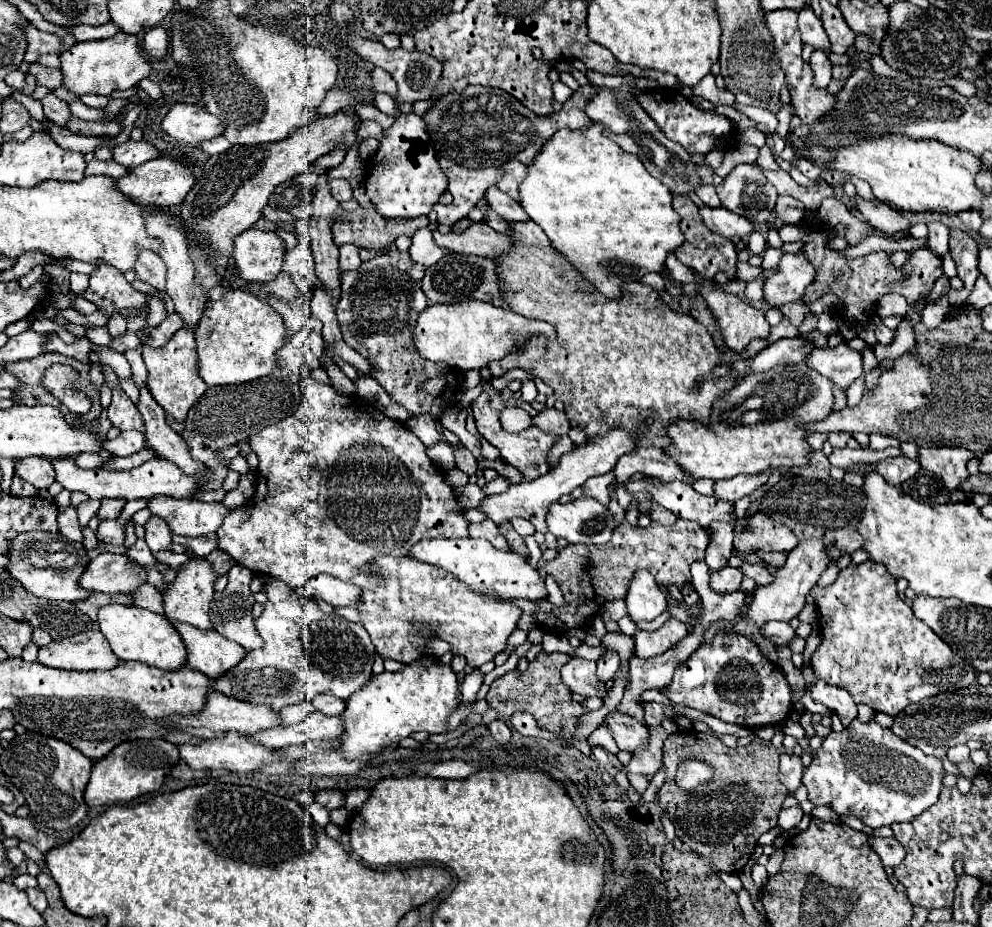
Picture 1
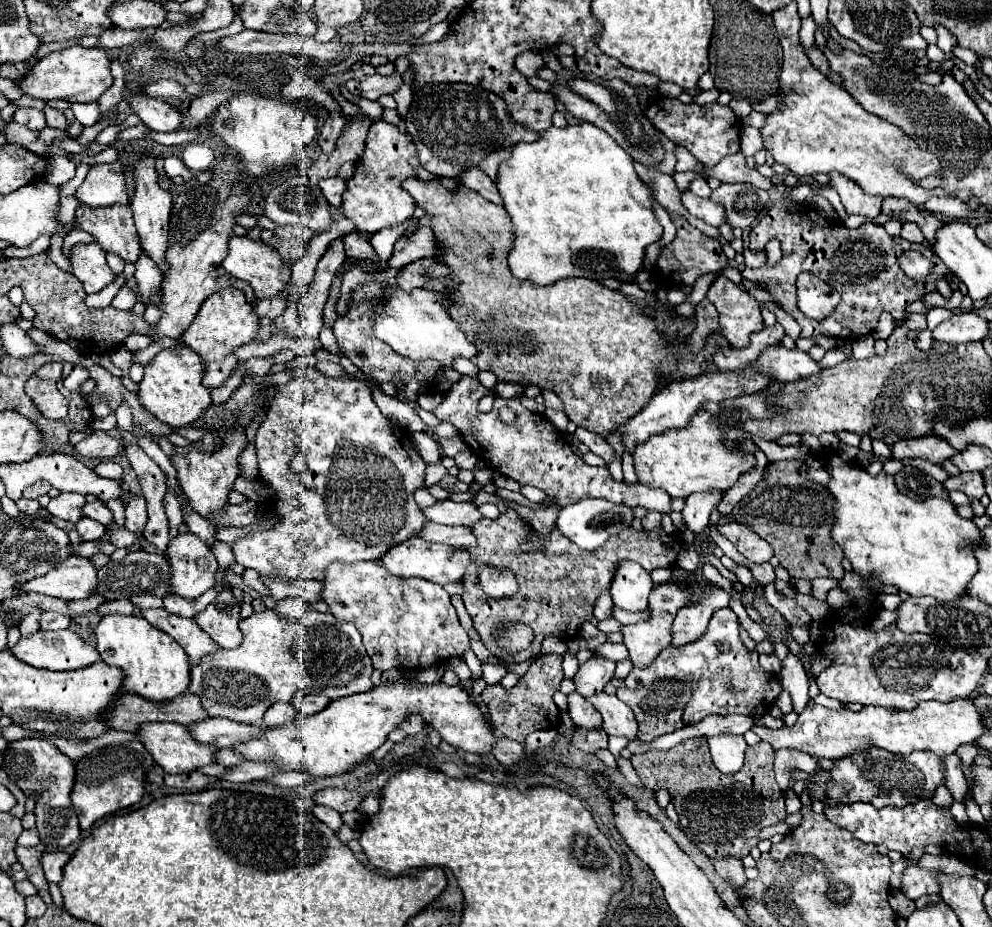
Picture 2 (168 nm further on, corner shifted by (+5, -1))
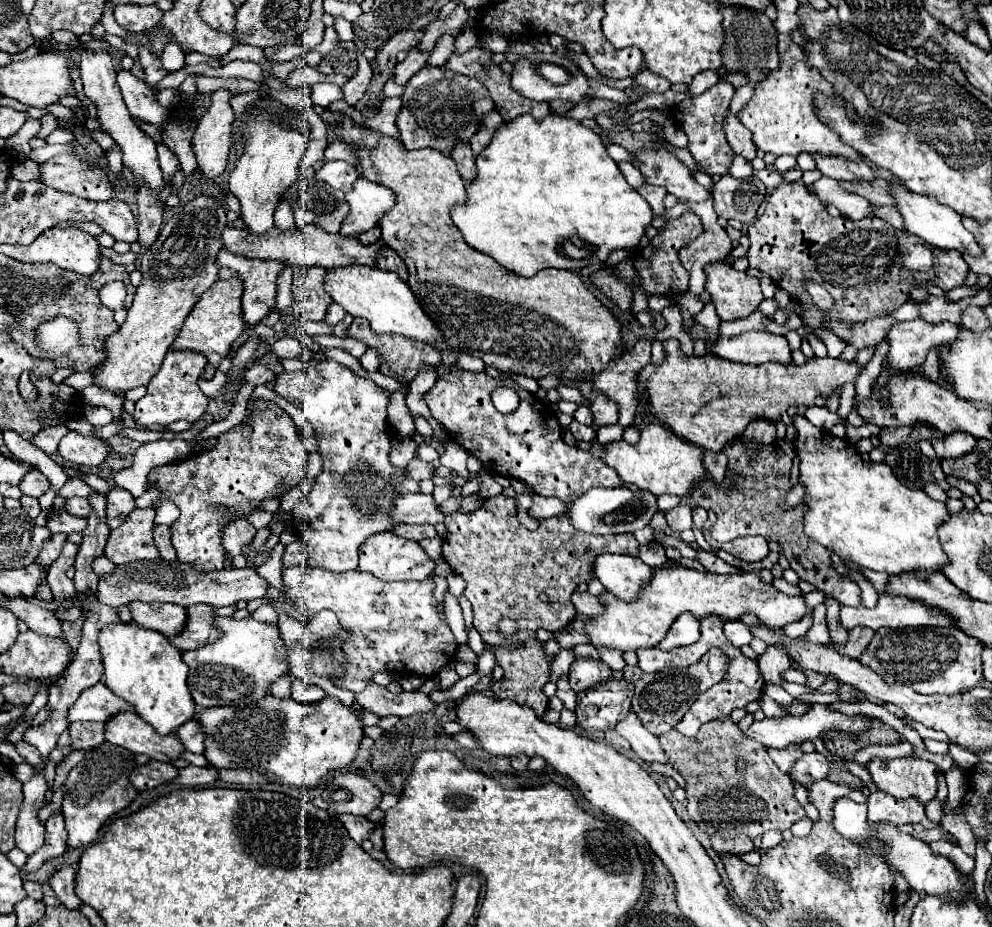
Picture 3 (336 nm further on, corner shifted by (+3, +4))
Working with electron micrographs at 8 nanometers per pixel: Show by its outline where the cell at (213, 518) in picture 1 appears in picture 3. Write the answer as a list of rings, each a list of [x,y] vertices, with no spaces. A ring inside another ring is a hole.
[[[255,509],[255,513],[251,513],[251,517],[247,517],[247,521],[249,521],[255,529],[267,527],[271,519],[273,519],[273,515],[267,513],[267,511],[263,511],[263,509]]]

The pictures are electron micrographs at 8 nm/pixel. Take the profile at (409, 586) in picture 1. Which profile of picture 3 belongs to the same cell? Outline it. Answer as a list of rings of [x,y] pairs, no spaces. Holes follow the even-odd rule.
[[[301,563],[297,567],[283,571],[283,593],[289,601],[277,599],[279,607],[287,611],[291,617],[299,619],[301,623],[309,623],[311,617],[319,609],[331,609],[337,613],[341,627],[351,631],[351,639],[343,645],[343,651],[351,663],[347,669],[347,675],[343,681],[335,681],[335,685],[349,689],[349,691],[361,691],[365,687],[365,681],[371,679],[373,673],[382,671],[396,672],[401,676],[435,675],[445,663],[453,661],[457,653],[457,641],[453,637],[453,631],[449,629],[449,623],[443,615],[443,603],[435,599],[435,581],[379,581],[373,573],[359,573],[359,571],[347,571],[347,573],[331,573],[329,569],[317,569],[309,567],[307,563]]]

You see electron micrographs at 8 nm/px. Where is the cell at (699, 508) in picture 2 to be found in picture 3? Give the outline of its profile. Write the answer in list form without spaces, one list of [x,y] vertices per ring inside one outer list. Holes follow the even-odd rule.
[[[679,503],[677,507],[673,507],[669,513],[665,513],[667,525],[671,527],[671,531],[681,533],[683,529],[691,529],[693,527],[693,505],[687,503]]]

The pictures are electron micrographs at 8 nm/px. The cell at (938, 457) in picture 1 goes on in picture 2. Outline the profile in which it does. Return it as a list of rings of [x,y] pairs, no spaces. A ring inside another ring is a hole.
[[[921,436],[921,438],[913,438],[913,440],[897,440],[889,448],[891,448],[891,458],[895,458],[895,460],[923,458],[923,460],[929,460],[933,464],[941,464],[949,456],[957,454],[957,450],[949,442],[935,438],[935,436]]]

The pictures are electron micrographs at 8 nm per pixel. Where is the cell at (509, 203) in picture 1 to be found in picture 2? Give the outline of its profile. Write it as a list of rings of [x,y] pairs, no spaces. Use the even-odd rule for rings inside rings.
[[[477,166],[463,170],[459,178],[461,178],[461,182],[463,182],[465,186],[471,186],[471,190],[479,192],[485,200],[495,202],[495,204],[501,204],[501,198],[499,198],[499,194],[497,194],[497,186],[495,186],[493,180],[487,178],[485,172],[481,172]]]

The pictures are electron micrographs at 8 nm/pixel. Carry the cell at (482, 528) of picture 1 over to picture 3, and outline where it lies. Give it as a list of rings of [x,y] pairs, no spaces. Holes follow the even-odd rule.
[[[397,525],[393,529],[399,537],[421,541],[421,539],[433,539],[437,537],[437,531],[433,525]]]

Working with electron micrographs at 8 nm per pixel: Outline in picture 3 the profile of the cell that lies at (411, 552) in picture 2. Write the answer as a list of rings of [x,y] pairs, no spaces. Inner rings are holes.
[[[385,531],[385,533],[377,533],[377,535],[369,537],[361,545],[359,567],[357,569],[375,573],[375,577],[379,577],[383,581],[407,581],[407,579],[423,581],[423,579],[433,577],[435,561],[423,551],[423,547],[417,541],[407,541],[403,537],[397,537],[391,531]]]

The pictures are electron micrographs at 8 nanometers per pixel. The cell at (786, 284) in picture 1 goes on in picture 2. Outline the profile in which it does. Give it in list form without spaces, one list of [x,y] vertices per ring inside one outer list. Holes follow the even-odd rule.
[[[801,274],[797,278],[797,306],[811,320],[825,320],[831,316],[841,296],[813,274]]]

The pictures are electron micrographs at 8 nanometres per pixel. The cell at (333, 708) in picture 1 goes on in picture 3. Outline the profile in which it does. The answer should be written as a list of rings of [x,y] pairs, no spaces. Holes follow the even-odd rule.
[[[295,679],[293,685],[291,685],[291,697],[301,701],[301,703],[317,703],[319,699],[325,697],[325,691],[321,687],[317,687],[317,685]]]

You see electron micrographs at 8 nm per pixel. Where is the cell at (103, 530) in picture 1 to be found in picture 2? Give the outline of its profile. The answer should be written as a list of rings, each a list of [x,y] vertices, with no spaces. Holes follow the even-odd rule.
[[[81,518],[75,524],[75,530],[83,540],[99,540],[105,534],[105,526],[99,522],[93,522],[91,518]]]

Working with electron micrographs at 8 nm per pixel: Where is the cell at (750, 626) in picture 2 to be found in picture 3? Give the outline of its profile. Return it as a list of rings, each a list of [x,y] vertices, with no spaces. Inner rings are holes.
[[[725,621],[725,635],[735,647],[743,647],[753,641],[749,625],[745,625],[743,621]]]

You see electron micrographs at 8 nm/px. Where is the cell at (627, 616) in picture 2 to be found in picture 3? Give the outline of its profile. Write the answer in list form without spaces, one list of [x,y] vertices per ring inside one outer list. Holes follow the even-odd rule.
[[[573,593],[573,605],[577,607],[579,613],[585,613],[589,617],[599,617],[607,611],[605,601],[601,601],[595,595],[589,595],[589,593]]]

